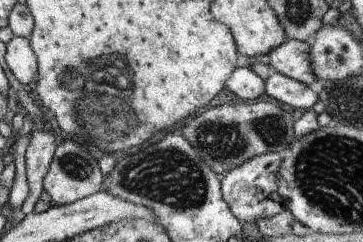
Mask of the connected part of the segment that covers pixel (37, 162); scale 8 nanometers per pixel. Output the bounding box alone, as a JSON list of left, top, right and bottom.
[21,130,56,213]

